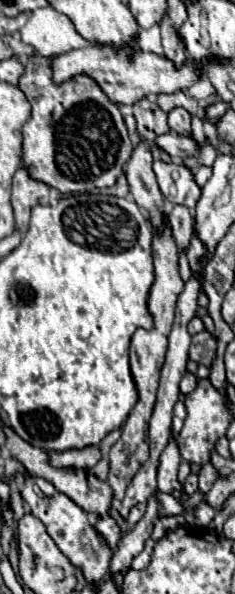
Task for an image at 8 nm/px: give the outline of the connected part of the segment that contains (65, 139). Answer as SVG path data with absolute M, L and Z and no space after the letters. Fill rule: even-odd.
M32 55L18 87L32 105L32 117L22 129L22 167L28 175L62 193L88 193L92 189L112 187L122 175L122 167L134 147L128 139L122 113L96 81L80 75L62 85L54 85L50 59ZM92 125L98 127L96 141L86 137L86 129Z

